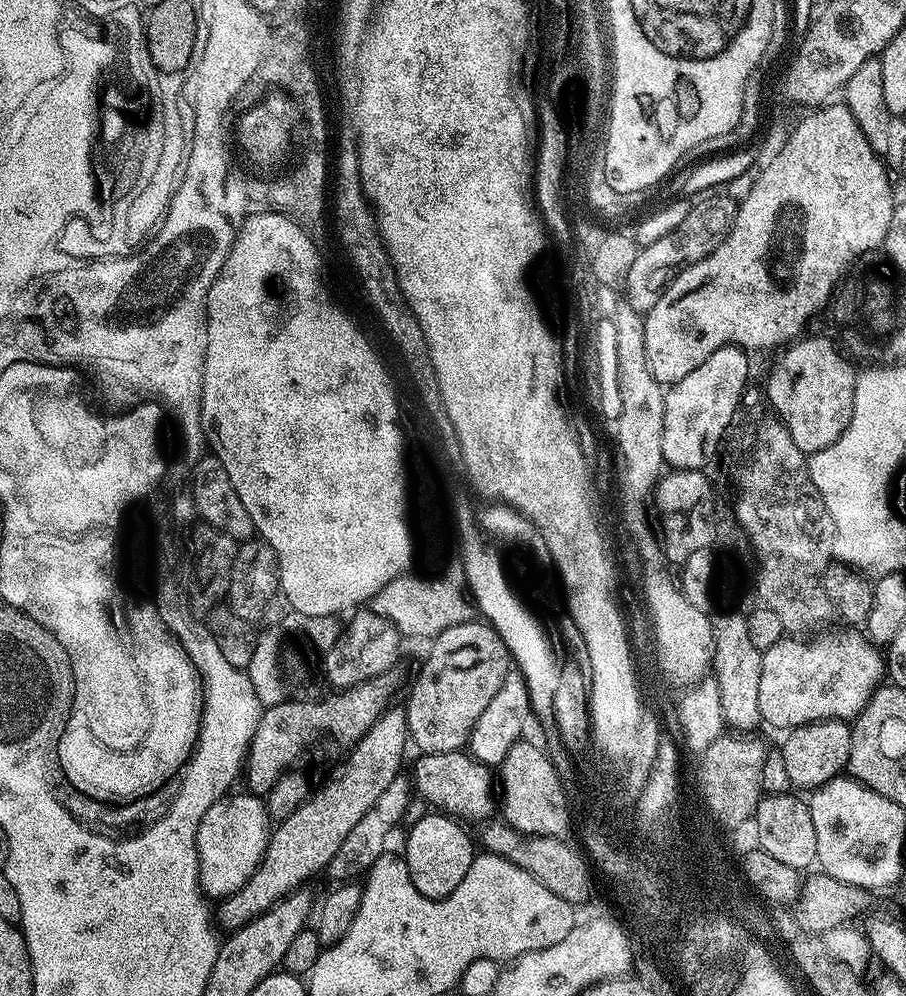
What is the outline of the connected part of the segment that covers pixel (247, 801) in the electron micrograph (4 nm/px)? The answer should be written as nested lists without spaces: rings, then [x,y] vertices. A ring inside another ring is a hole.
[[[256,794],[232,795],[221,795],[214,806],[206,810],[198,826],[196,849],[200,863],[200,886],[209,898],[233,896],[248,881],[250,874],[254,874],[268,845],[270,817],[265,801]]]

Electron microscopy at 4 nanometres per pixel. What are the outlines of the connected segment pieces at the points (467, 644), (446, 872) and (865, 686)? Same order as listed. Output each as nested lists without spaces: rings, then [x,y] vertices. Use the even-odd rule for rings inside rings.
[[[487,622],[450,626],[431,641],[432,649],[408,696],[408,735],[421,753],[458,752],[467,745],[474,722],[498,694],[510,667],[510,653],[502,637]]]
[[[432,814],[424,816],[412,824],[408,837],[404,840],[402,855],[404,864],[408,867],[414,886],[426,898],[442,900],[466,878],[466,870],[470,870],[474,849],[465,825],[459,819],[447,814]]]
[[[844,631],[848,632],[837,640],[816,640],[813,644],[785,638],[762,653],[758,710],[765,725],[791,730],[815,720],[855,721],[881,683],[886,664],[859,631]]]

